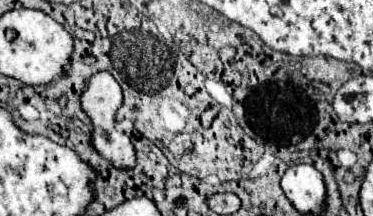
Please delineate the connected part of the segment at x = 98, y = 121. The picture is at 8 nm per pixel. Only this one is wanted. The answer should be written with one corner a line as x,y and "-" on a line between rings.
97,72
81,94
81,106
91,118
93,128
111,132
115,130
115,114
123,104
123,92
109,72

